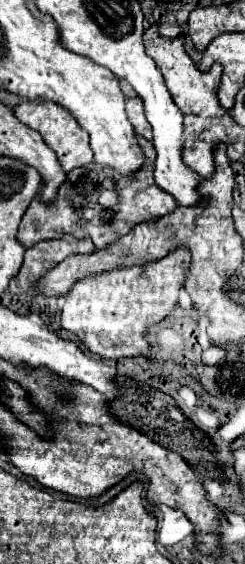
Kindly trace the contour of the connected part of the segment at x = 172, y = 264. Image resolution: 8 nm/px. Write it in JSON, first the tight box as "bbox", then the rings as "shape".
{"bbox":[62,246,188,358],"shape":[[[176,246],[162,260],[80,278],[68,294],[64,294],[62,328],[76,334],[90,352],[102,358],[148,356],[150,344],[144,340],[144,334],[148,326],[164,320],[172,312],[188,272],[188,262],[188,246]]]}

